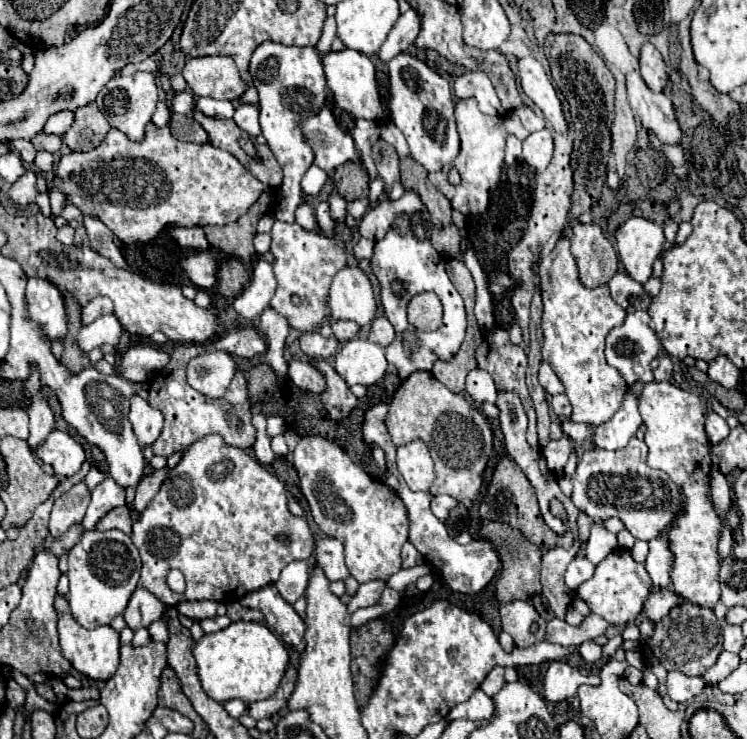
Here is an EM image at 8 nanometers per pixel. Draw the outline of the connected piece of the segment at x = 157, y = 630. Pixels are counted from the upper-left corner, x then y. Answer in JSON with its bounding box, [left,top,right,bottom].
[148,619,168,643]

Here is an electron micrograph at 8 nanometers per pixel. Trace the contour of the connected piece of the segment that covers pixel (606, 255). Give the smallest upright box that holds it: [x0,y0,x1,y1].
[568,221,618,287]

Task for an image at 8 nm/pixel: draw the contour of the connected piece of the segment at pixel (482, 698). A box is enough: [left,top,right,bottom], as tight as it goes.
[448,689,494,721]

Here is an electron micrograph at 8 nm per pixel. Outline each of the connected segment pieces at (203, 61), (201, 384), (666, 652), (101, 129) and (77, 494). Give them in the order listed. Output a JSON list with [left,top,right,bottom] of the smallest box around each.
[[182,55,246,101],[188,351,236,399],[642,603,722,677],[64,103,110,151],[50,481,90,539]]

